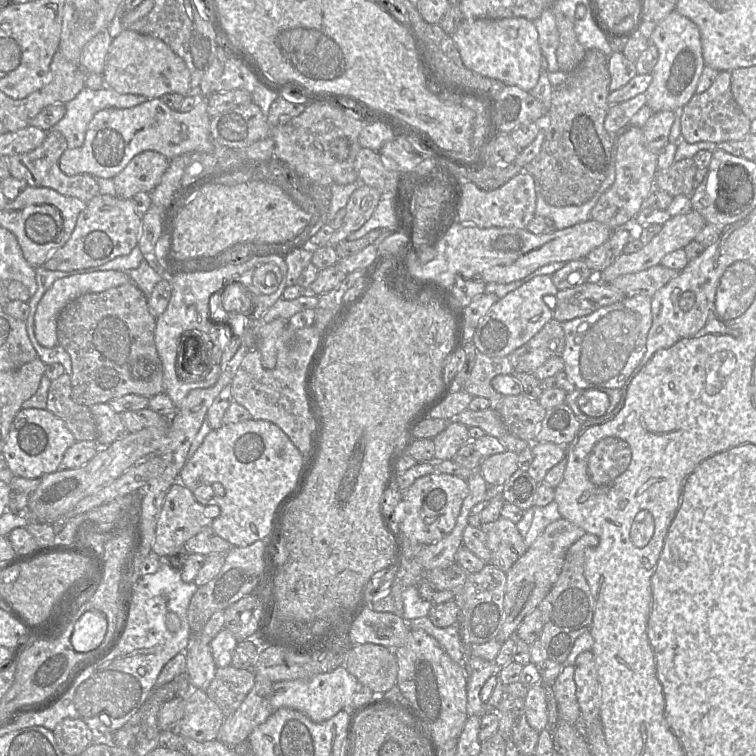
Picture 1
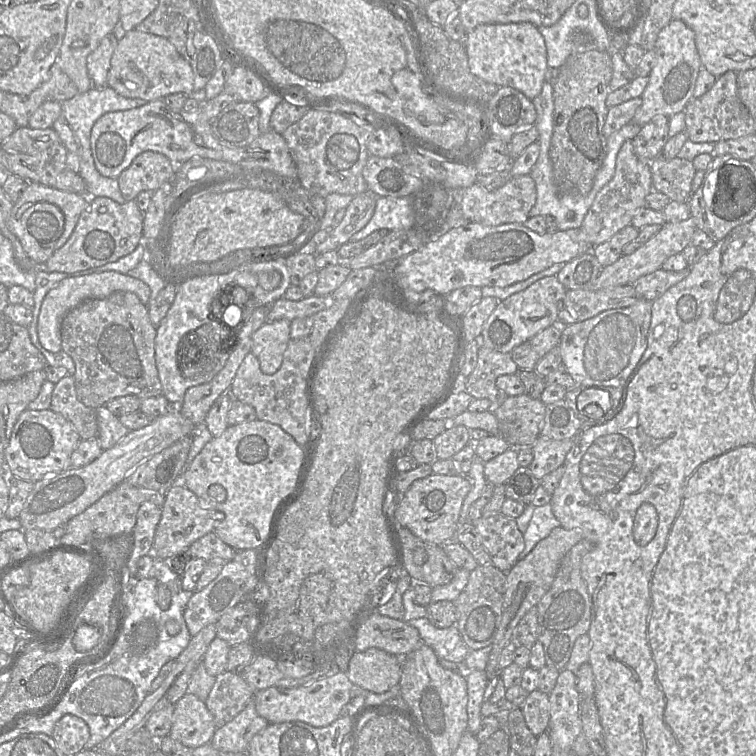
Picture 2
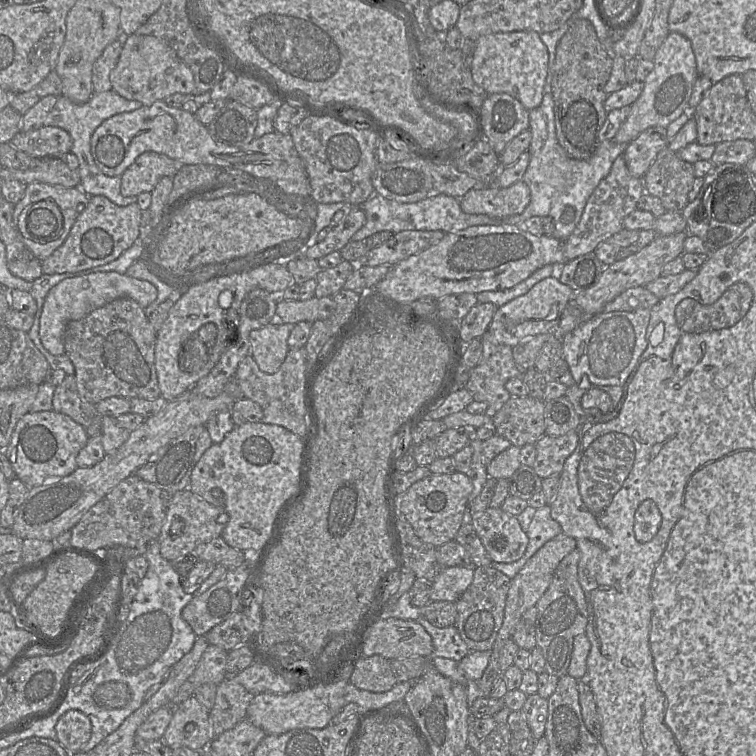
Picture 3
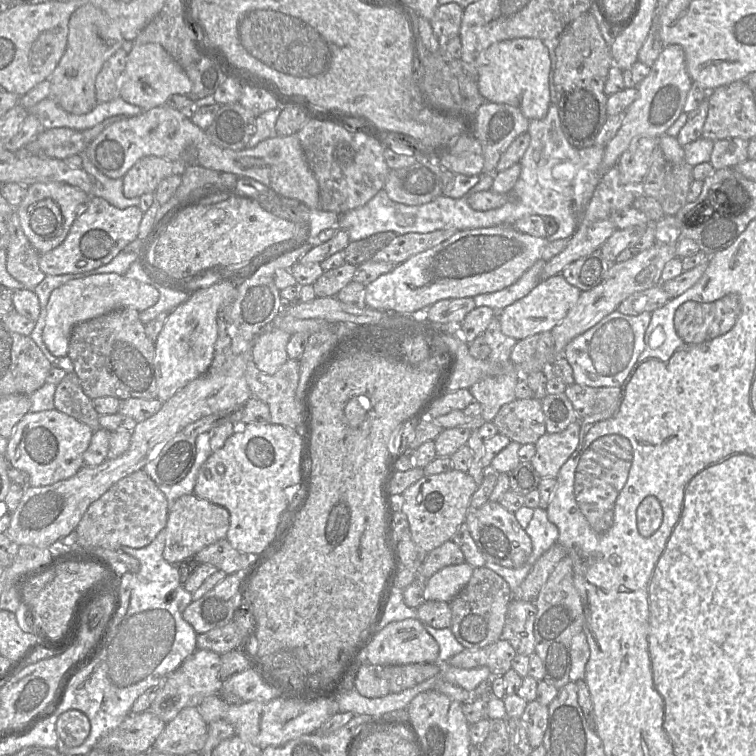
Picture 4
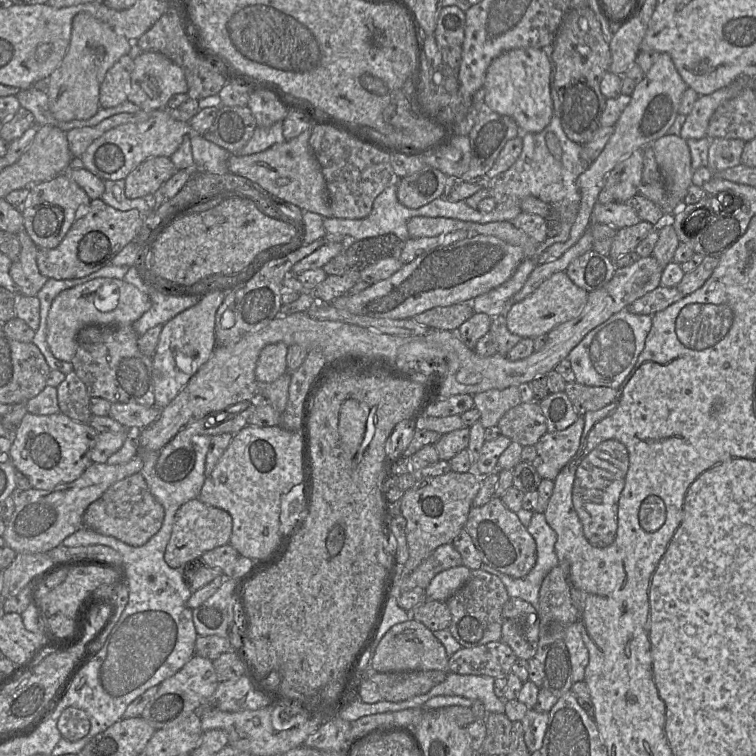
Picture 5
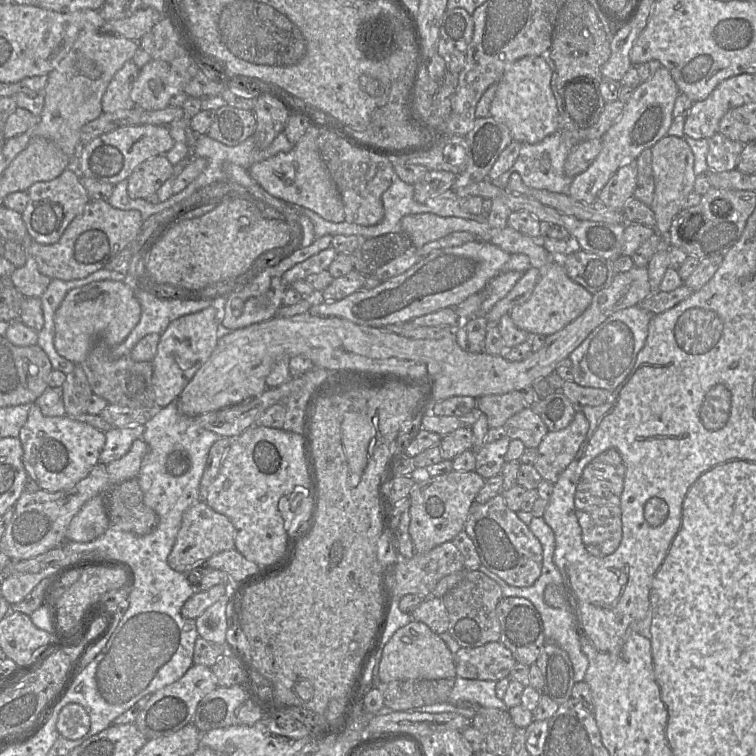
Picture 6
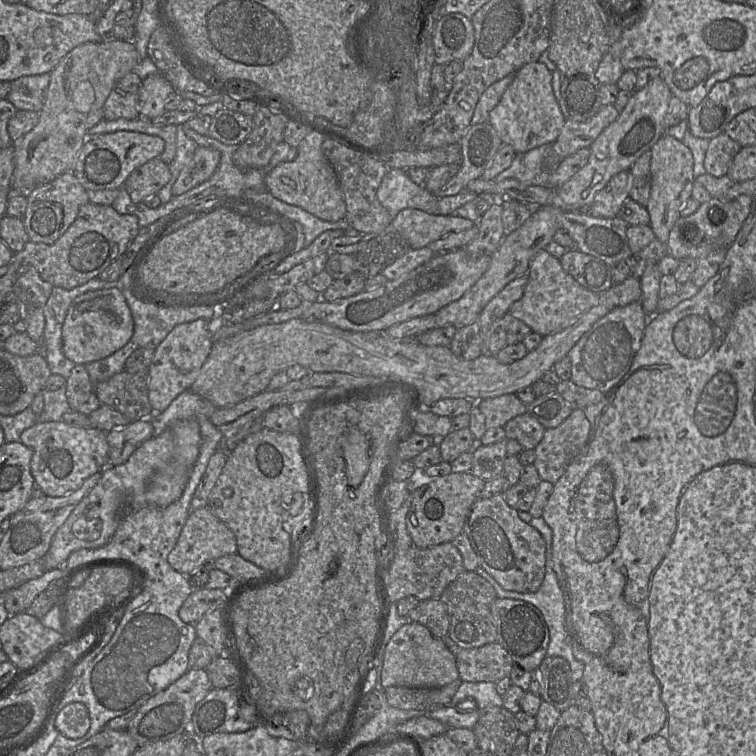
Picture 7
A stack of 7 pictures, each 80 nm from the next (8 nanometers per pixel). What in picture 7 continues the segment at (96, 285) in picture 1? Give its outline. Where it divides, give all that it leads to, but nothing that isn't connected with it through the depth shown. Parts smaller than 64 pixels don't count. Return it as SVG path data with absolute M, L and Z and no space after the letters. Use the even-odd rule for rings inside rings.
M117 287L86 292L78 296L67 312L62 326L63 353L76 365L102 360L132 338L134 323L123 292Z

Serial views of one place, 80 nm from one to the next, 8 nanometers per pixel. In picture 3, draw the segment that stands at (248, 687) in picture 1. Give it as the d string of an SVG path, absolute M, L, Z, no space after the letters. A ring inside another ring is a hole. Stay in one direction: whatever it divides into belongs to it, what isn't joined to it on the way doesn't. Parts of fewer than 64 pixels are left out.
M227 676L218 684L215 703L209 712L213 739L244 720L247 708L253 699L254 695L233 677Z

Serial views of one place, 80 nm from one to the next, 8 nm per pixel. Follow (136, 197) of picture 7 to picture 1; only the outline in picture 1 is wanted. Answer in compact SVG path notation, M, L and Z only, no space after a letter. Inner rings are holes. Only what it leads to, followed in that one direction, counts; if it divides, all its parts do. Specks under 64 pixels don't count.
M144 151L134 156L113 178L117 197L132 199L139 192L151 193L169 166L169 160L156 151Z

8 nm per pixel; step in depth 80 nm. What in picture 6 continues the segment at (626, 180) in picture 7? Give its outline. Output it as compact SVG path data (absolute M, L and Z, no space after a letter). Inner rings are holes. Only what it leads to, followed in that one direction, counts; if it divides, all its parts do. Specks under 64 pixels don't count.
M637 160L624 163L598 194L598 201L613 210L623 210L633 198L637 182Z

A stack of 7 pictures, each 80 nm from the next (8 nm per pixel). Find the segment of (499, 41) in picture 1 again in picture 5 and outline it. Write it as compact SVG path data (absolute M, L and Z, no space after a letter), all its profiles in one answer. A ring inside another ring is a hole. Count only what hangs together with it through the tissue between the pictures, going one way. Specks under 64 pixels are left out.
M526 47L502 53L489 65L482 88L488 109L510 116L517 123L521 134L541 132L553 116L550 93L550 63L543 49Z

